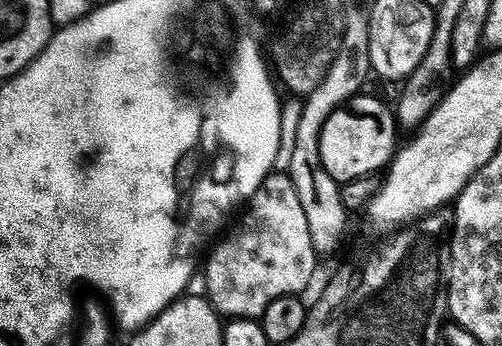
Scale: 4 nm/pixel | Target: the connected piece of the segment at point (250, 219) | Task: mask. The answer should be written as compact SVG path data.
M272 172L261 180L257 192L246 203L247 211L243 219L228 232L227 238L220 237L210 247L207 258L207 271L203 278L207 281L205 297L212 308L224 319L253 318L262 319L265 308L273 300L281 296L302 295L303 289L311 282L315 274L317 255L313 242L309 240L309 223L305 221L305 212L301 209L301 200L297 200L297 192L293 188L293 180L286 172Z

